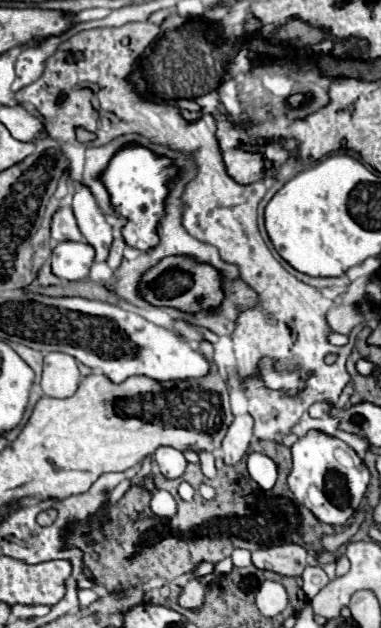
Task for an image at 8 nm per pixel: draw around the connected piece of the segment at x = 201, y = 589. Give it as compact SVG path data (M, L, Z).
M192 578L184 588L182 588L182 594L178 598L178 604L182 608L188 608L188 610L198 610L198 606L202 606L204 598L206 598L206 586L202 582L198 582L196 578Z

